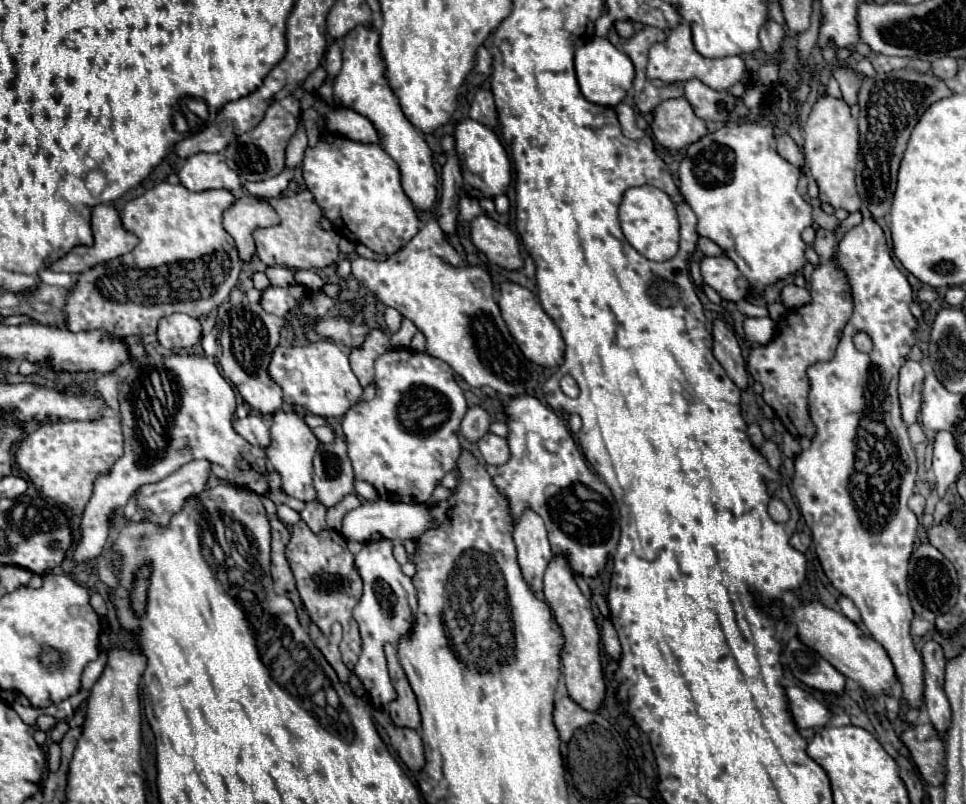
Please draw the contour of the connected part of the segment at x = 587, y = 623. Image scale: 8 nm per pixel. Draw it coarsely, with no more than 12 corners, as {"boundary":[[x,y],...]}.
{"boundary":[[553,555],[543,595],[565,637],[571,699],[605,697],[599,631],[567,555]]}

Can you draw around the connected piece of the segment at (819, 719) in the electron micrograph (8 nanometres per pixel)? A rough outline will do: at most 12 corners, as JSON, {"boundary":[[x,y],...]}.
{"boundary":[[789,687],[799,729],[823,727],[831,709],[801,687]]}

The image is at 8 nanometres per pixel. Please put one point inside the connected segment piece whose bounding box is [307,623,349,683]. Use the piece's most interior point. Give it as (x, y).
(329, 646)

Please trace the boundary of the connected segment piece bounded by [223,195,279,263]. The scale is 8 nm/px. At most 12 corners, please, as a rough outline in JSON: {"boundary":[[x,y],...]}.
{"boundary":[[253,195],[223,213],[239,257],[255,255],[253,231],[279,223],[275,209]]}

